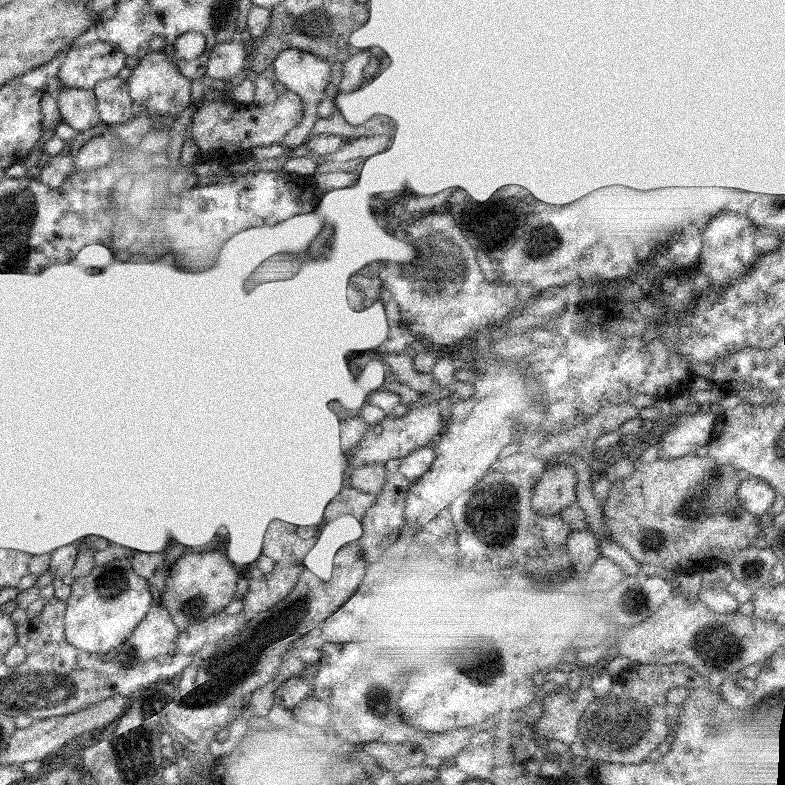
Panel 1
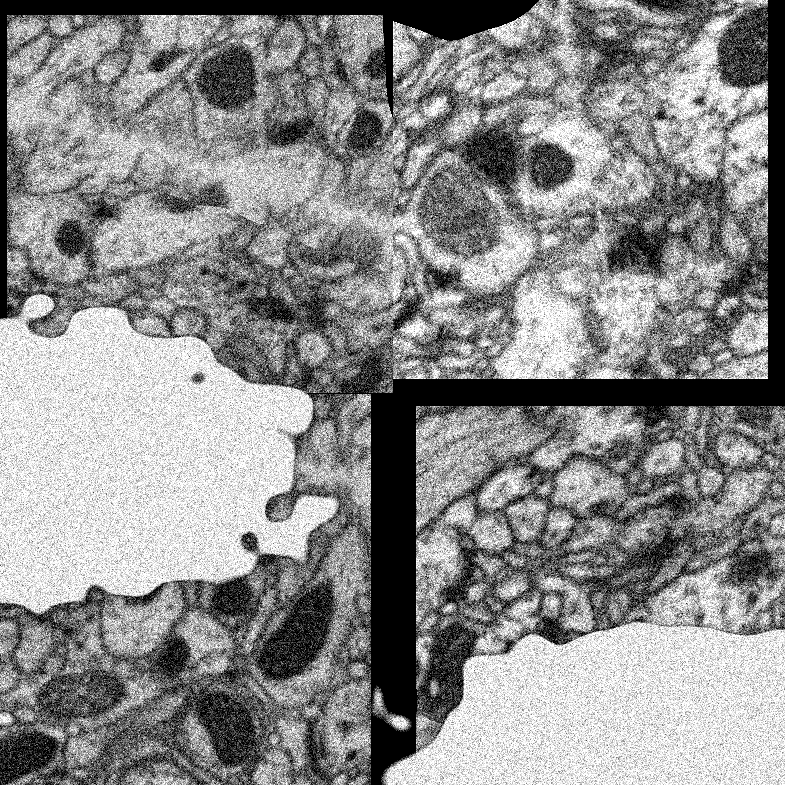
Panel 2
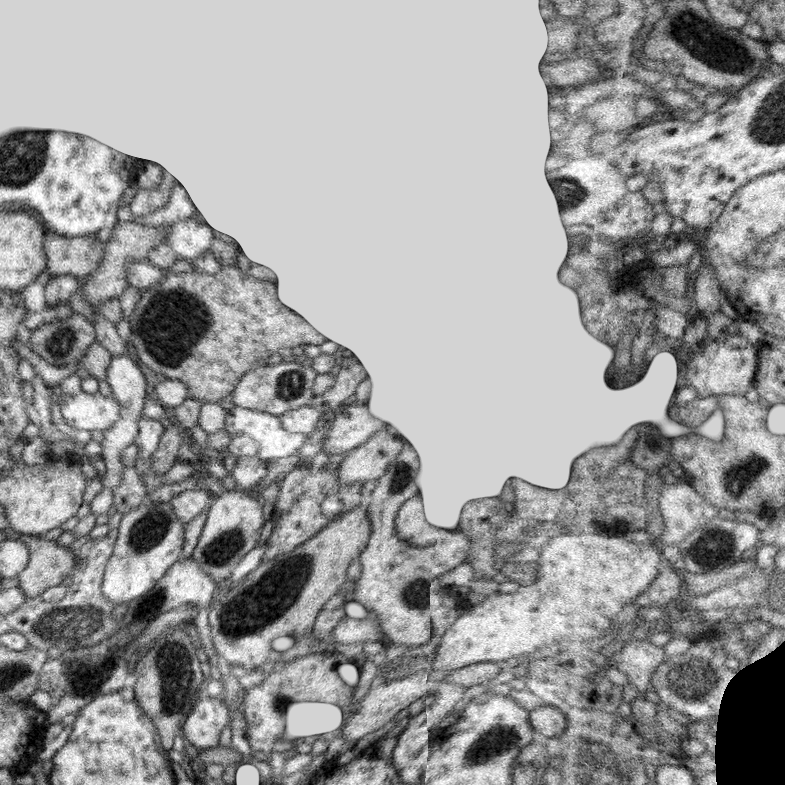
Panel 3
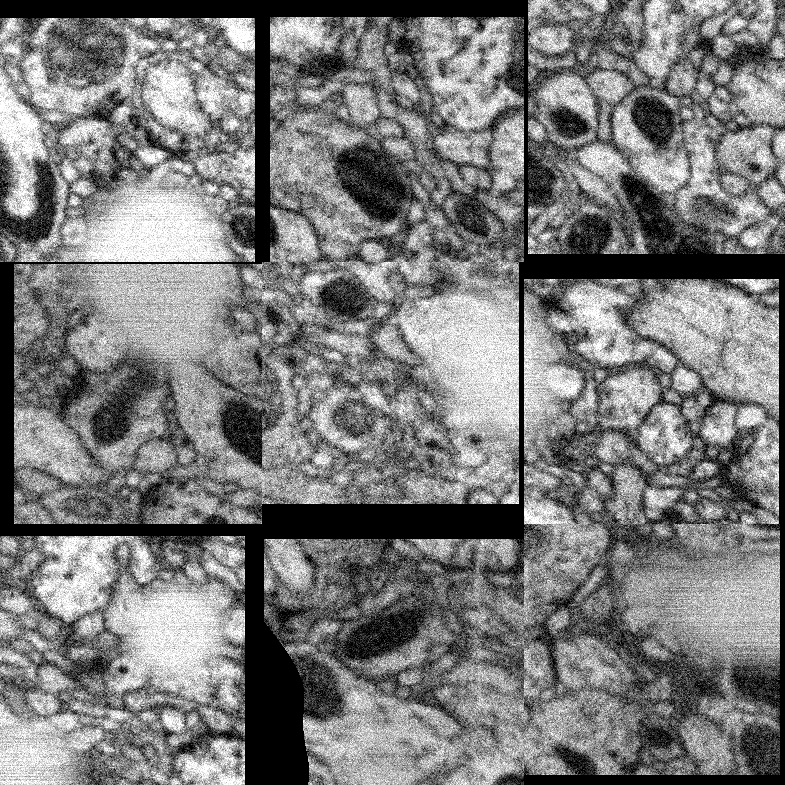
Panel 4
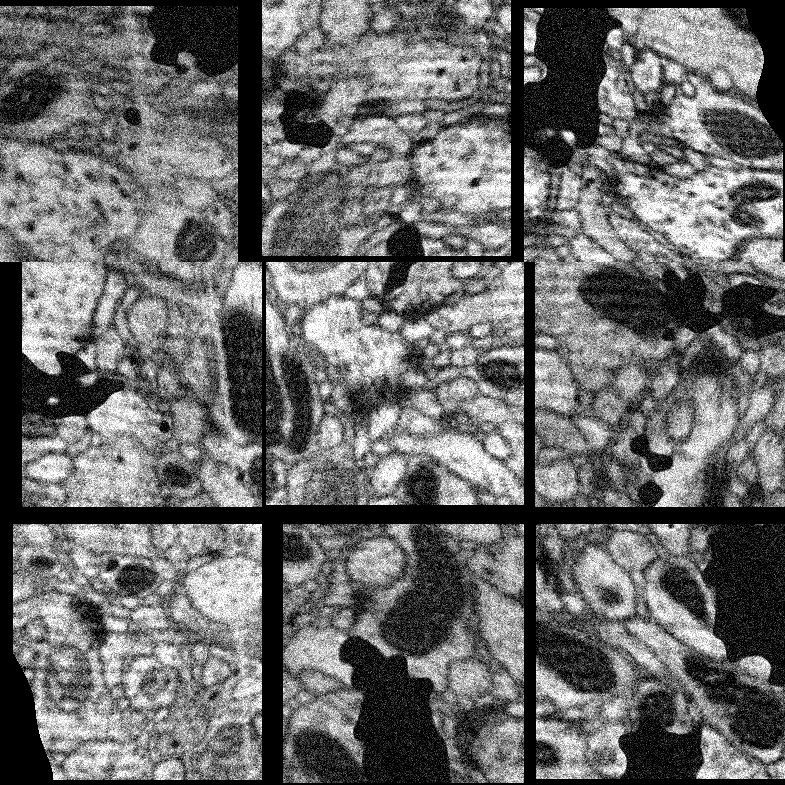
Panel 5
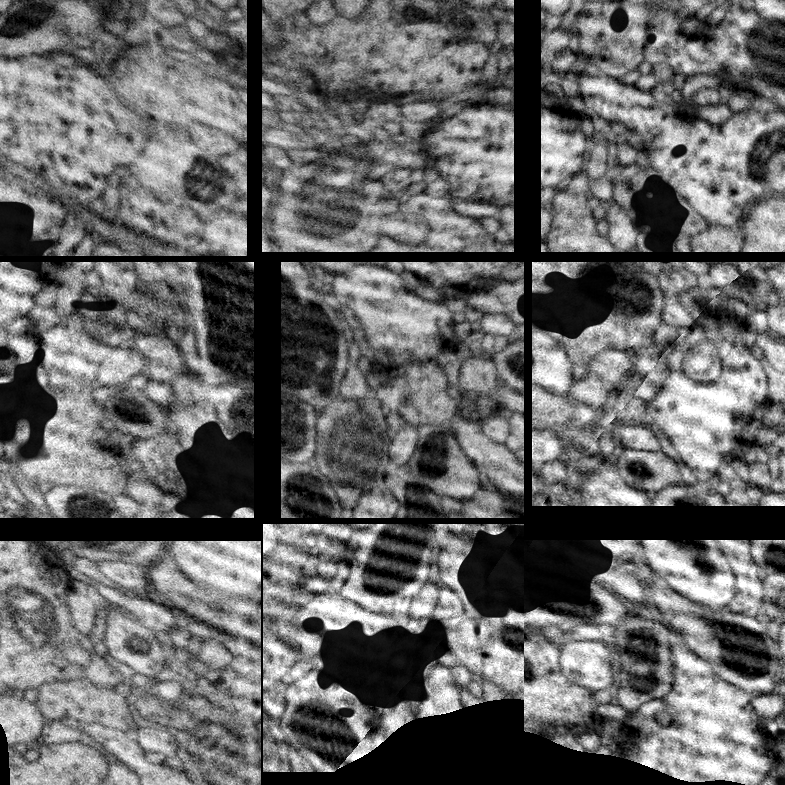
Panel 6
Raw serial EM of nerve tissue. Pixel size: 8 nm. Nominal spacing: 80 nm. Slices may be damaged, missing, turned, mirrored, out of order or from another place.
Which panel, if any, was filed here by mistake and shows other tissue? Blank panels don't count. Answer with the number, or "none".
none

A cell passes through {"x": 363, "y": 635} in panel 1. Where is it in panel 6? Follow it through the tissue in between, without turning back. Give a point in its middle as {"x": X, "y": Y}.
{"x": 378, "y": 512}

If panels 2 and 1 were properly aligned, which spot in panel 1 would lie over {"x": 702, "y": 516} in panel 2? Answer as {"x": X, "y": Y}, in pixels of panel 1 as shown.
{"x": 256, "y": 127}

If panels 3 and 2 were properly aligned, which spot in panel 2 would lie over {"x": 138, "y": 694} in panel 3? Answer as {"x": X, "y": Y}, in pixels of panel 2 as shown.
{"x": 185, "y": 755}

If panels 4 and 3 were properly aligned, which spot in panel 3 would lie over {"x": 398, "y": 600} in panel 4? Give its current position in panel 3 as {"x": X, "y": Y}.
{"x": 715, "y": 18}

